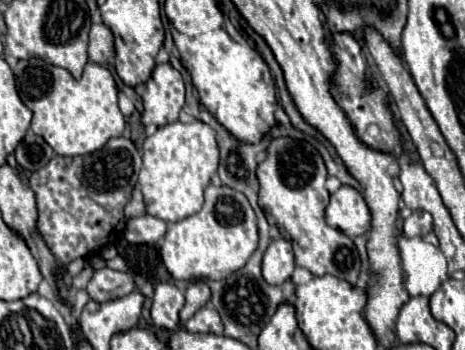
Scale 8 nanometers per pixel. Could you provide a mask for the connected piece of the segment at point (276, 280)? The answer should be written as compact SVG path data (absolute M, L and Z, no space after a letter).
M284 238L272 240L262 258L262 276L268 284L282 284L290 280L294 272L292 244Z

